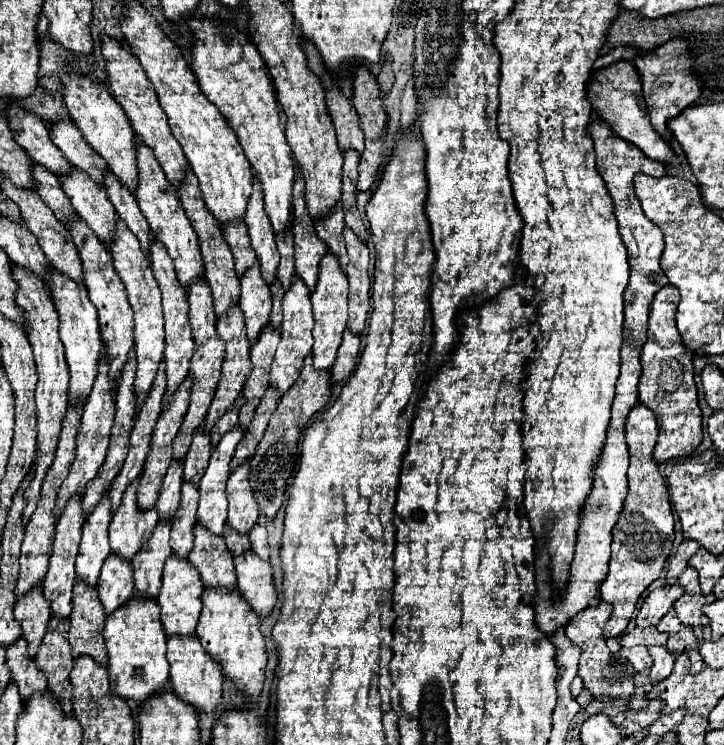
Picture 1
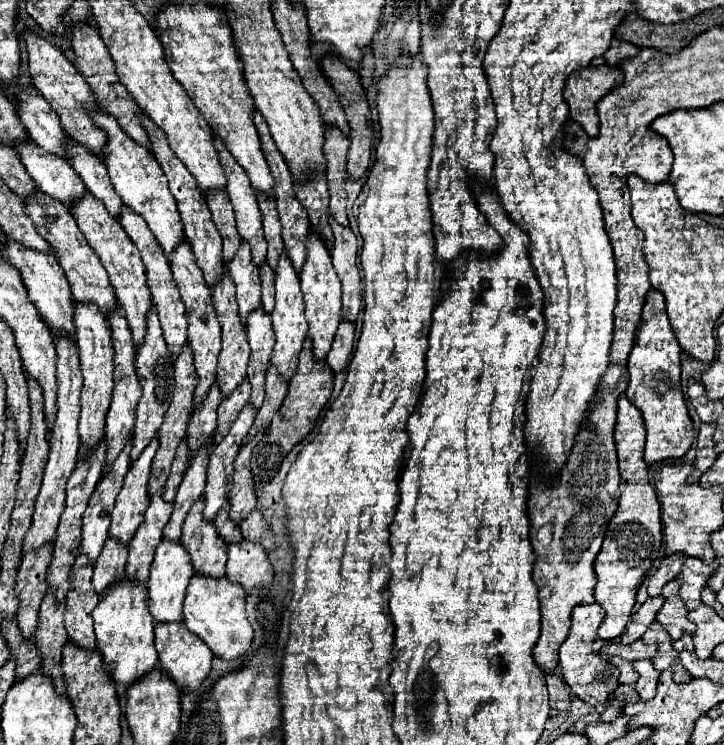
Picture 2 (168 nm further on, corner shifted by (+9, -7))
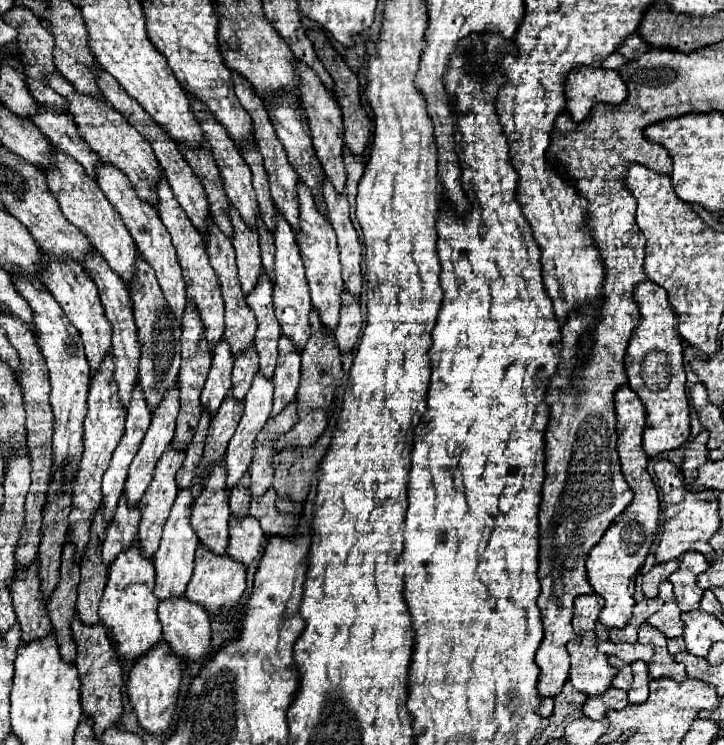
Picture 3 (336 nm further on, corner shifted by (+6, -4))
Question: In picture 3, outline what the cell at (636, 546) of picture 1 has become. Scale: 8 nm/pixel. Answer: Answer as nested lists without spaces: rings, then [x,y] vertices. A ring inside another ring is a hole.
[[[621,385],[615,391],[615,417],[617,417],[617,453],[625,481],[633,491],[633,503],[609,525],[601,541],[591,549],[587,557],[587,575],[595,593],[605,599],[605,607],[599,611],[599,621],[607,627],[625,627],[633,613],[633,589],[635,577],[641,569],[659,529],[659,497],[651,475],[647,473],[647,453],[641,447],[641,433],[645,429],[645,407],[637,393],[629,385]]]

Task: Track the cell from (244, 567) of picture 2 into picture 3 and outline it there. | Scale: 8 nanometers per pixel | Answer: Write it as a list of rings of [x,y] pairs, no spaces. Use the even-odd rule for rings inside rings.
[[[231,515],[227,553],[235,561],[241,561],[243,565],[249,565],[251,561],[255,561],[261,553],[263,541],[265,541],[265,535],[263,535],[263,529],[259,527],[259,521],[255,517]]]

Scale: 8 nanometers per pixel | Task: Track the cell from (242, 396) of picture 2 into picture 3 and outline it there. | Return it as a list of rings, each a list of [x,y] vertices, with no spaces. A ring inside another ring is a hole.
[[[251,345],[247,351],[243,351],[241,357],[235,359],[235,367],[233,367],[233,395],[235,395],[235,399],[245,397],[257,369],[259,369],[259,357],[255,351],[255,345]]]

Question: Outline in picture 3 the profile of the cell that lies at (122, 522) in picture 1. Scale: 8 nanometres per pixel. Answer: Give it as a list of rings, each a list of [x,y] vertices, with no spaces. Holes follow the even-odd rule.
[[[175,385],[161,399],[159,407],[153,411],[151,427],[149,427],[147,435],[143,437],[139,453],[135,455],[135,459],[129,467],[129,477],[125,483],[125,495],[127,495],[127,501],[131,505],[137,505],[137,501],[147,491],[147,487],[153,479],[153,469],[173,439],[175,419],[179,413],[179,389],[177,387],[179,385]]]

